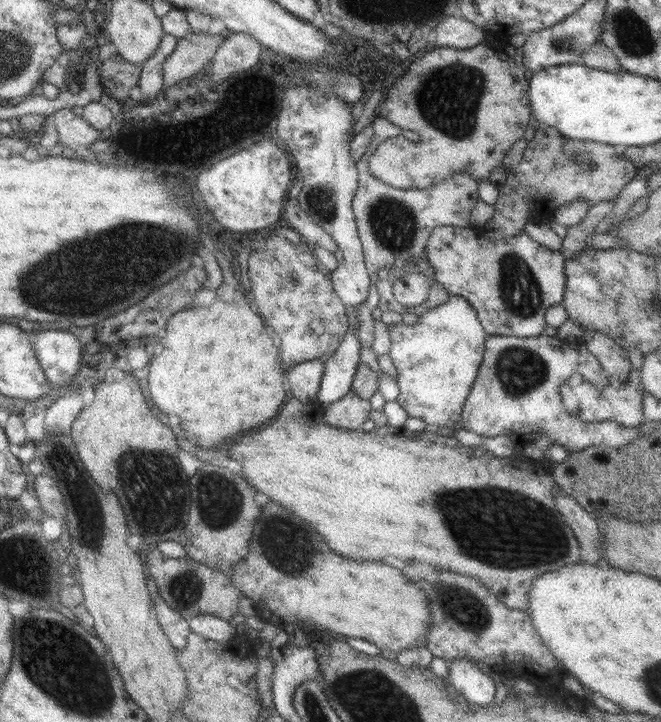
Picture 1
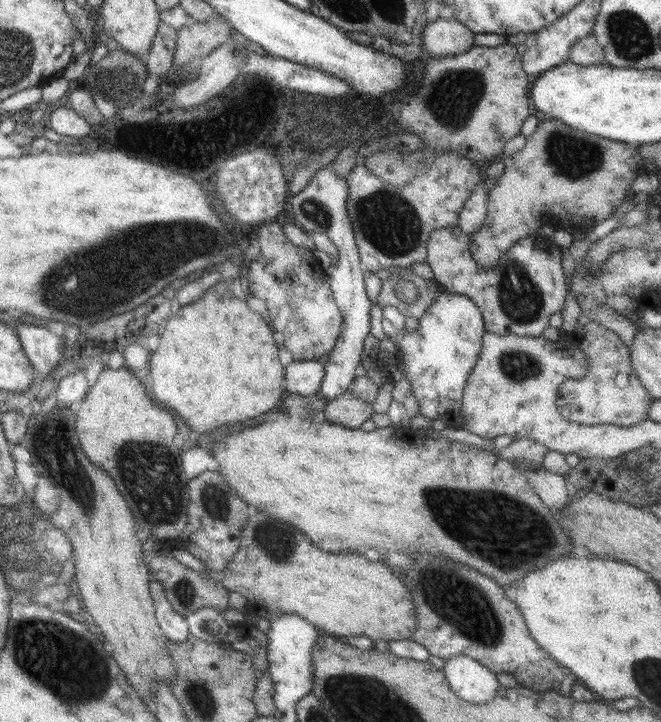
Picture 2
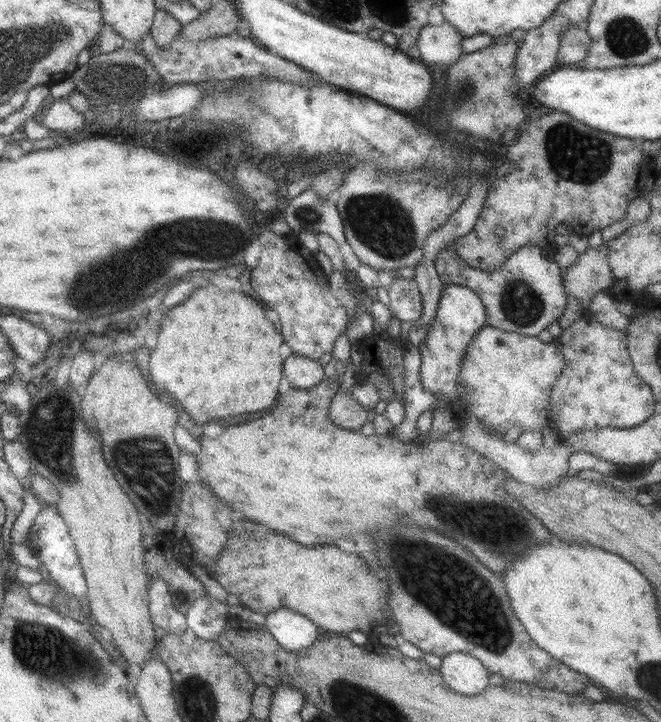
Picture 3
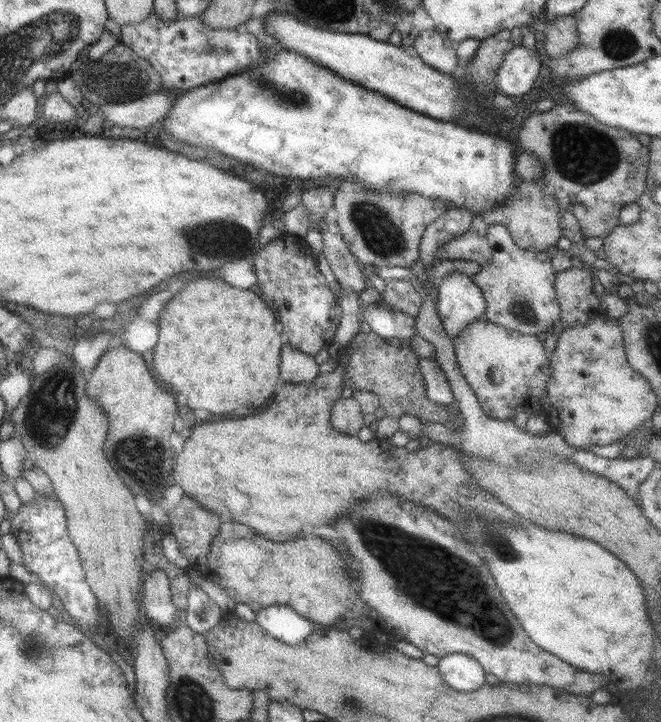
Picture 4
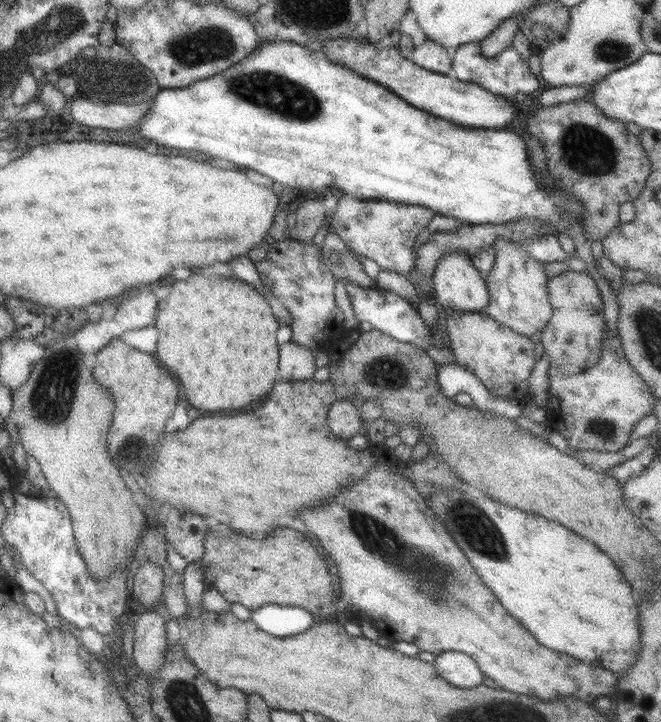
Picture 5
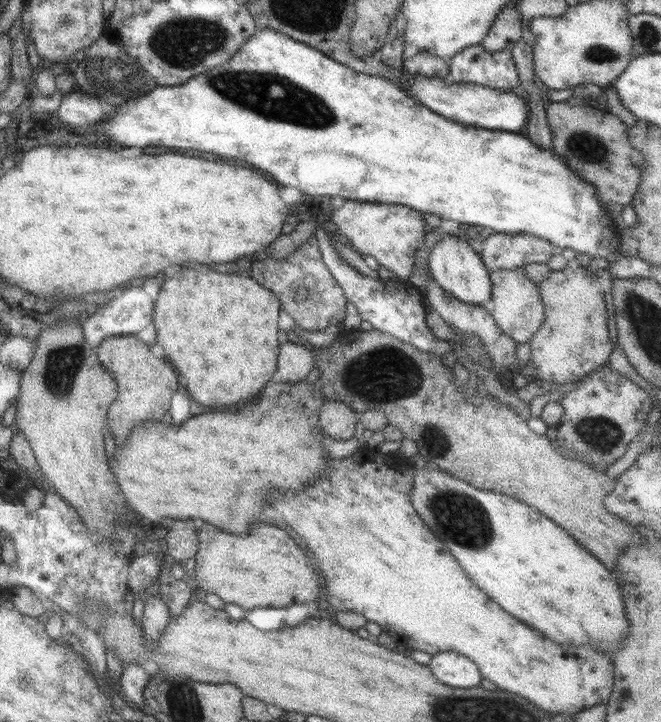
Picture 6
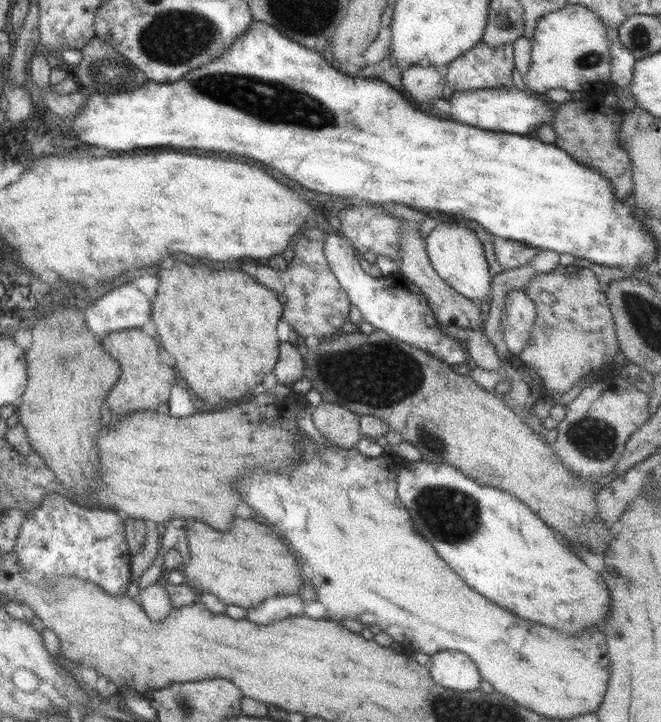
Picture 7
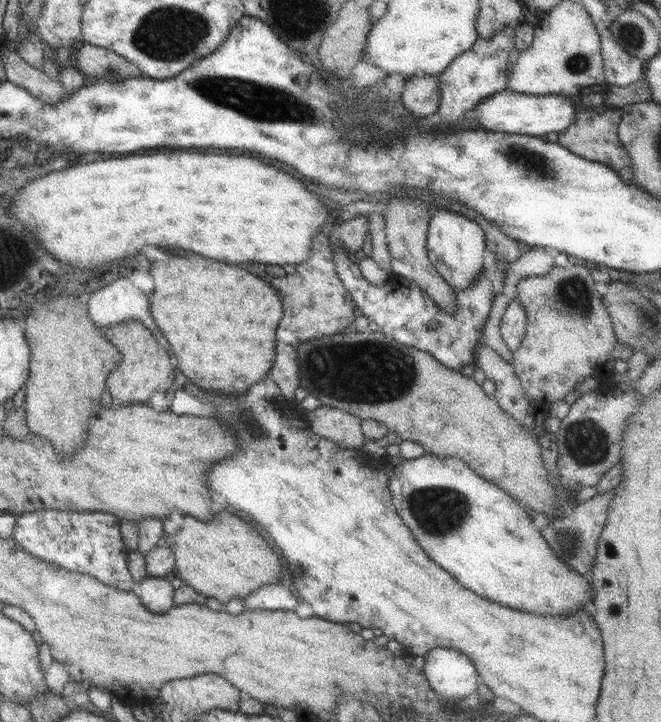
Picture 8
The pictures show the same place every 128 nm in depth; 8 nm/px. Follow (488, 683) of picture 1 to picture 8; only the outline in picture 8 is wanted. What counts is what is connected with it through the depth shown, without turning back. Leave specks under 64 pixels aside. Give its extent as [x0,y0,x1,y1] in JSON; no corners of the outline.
[423,648,479,701]

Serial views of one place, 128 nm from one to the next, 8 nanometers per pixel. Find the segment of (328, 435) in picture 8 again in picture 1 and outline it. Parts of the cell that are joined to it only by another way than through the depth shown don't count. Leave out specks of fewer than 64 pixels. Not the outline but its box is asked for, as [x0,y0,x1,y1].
[323,390,370,430]

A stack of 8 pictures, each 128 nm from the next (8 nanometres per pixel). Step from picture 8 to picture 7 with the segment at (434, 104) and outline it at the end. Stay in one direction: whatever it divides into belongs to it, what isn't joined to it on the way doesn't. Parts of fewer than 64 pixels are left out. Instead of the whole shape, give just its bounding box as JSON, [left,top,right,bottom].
[400,63,451,110]

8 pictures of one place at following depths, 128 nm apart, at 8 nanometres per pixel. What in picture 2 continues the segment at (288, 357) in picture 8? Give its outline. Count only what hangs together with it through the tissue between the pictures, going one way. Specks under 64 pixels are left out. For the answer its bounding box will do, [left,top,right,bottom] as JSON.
[284,359,324,397]

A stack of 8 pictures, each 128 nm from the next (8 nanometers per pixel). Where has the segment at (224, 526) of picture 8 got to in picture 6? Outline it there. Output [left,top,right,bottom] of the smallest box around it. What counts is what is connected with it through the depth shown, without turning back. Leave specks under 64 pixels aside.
[191,522,322,610]

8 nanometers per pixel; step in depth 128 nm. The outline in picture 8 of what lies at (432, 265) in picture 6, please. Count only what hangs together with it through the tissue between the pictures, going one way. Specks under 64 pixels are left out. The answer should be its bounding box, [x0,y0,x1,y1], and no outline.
[426,210,483,289]

